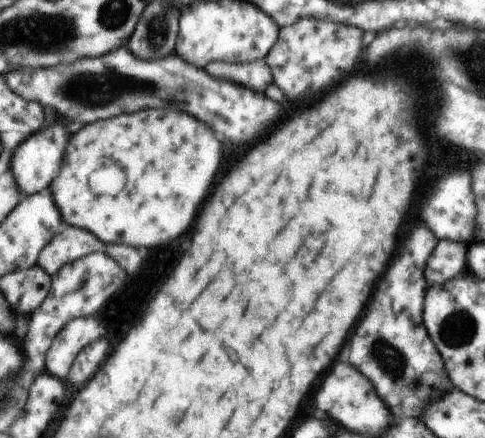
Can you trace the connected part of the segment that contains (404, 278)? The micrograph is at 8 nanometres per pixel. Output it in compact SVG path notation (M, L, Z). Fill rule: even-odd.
M424 224L408 232L406 242L398 248L390 268L378 280L376 290L360 316L350 342L348 362L376 388L376 394L395 418L420 418L430 400L452 392L442 356L424 328L423 304L427 289L424 270L439 239Z

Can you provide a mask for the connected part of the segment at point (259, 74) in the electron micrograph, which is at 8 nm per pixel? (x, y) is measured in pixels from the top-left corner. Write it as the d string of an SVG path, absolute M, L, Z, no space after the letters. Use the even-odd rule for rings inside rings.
M265 59L251 63L226 64L222 61L206 67L206 72L212 74L218 80L230 80L234 84L241 84L254 90L263 92L273 83L273 76ZM220 66L220 68L218 68Z

